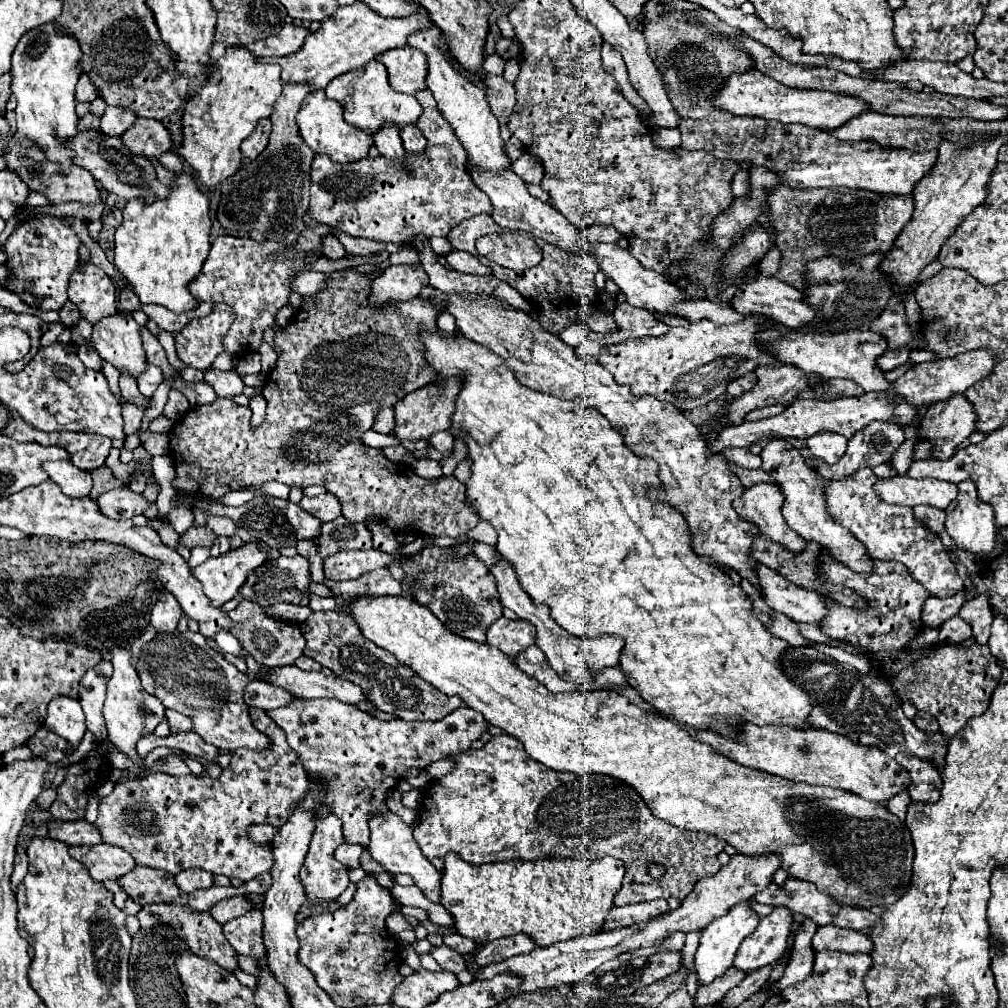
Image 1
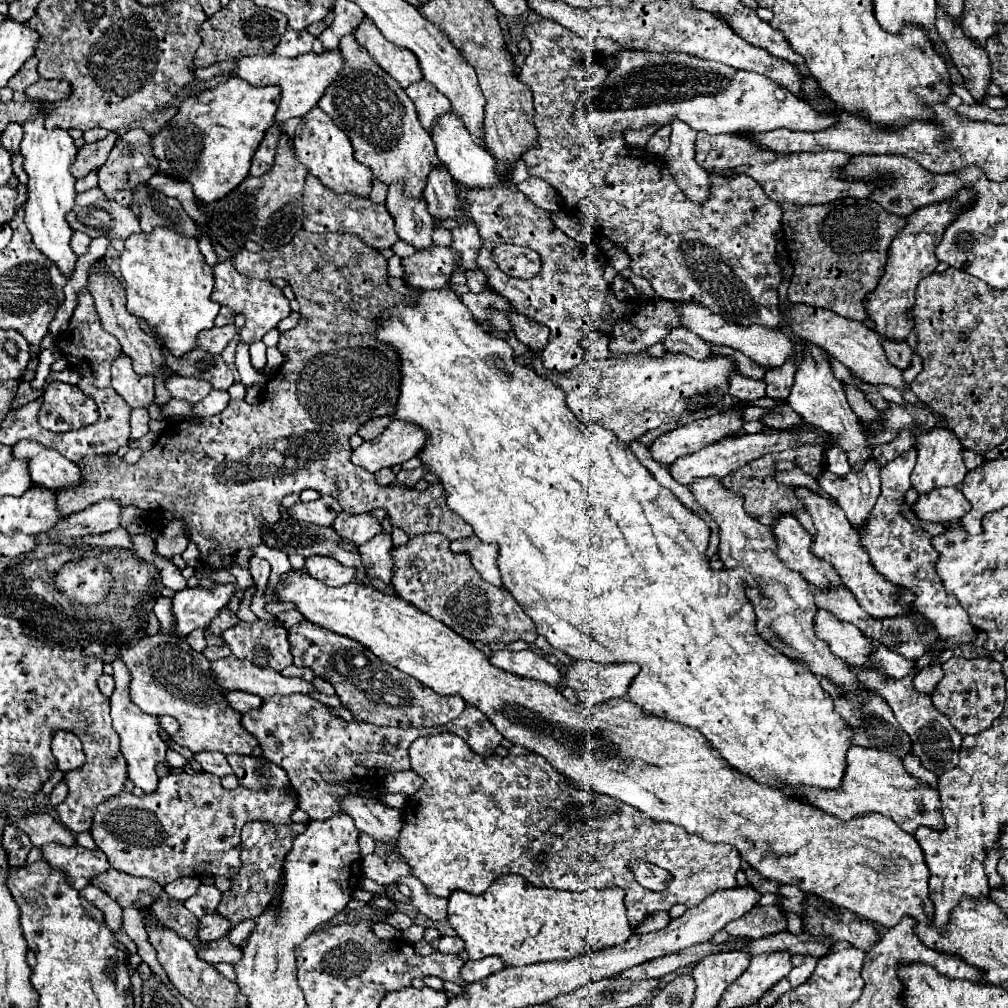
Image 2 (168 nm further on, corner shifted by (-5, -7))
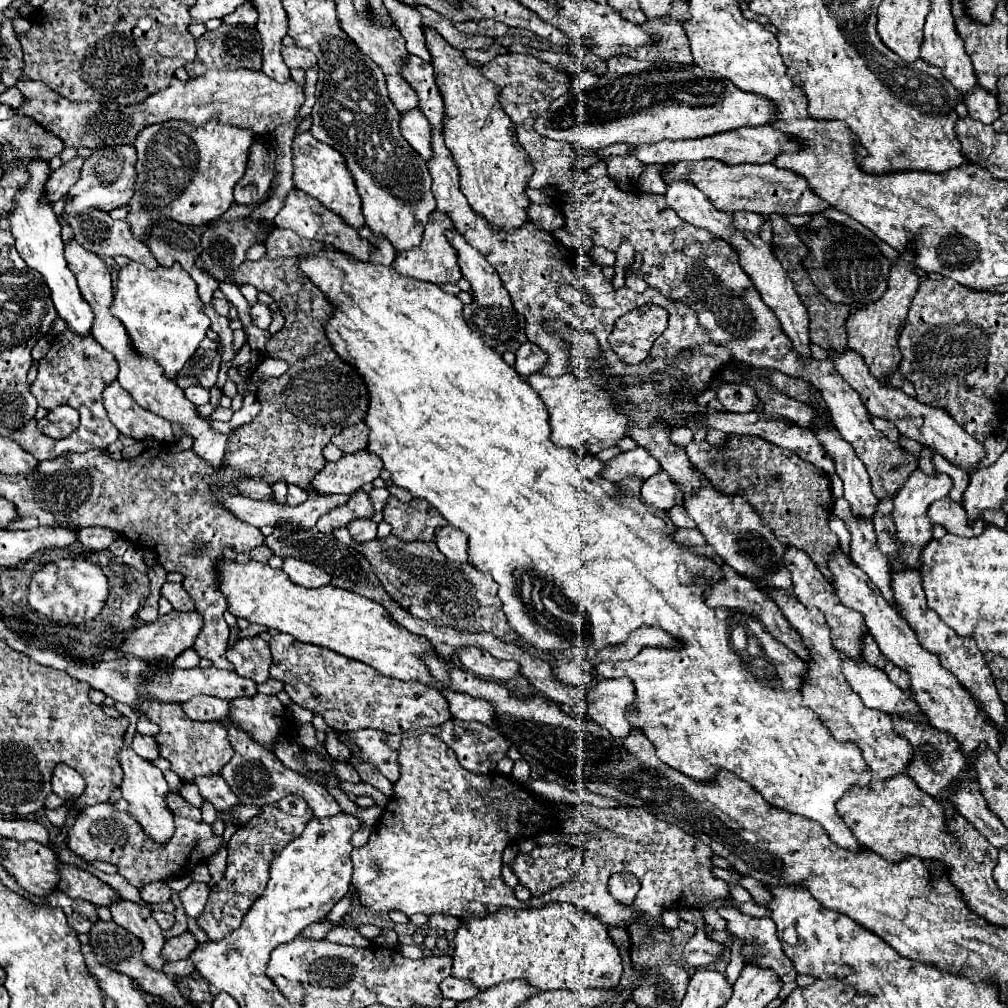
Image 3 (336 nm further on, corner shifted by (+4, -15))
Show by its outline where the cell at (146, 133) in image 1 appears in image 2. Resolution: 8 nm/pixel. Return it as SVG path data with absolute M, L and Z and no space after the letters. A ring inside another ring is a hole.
M128 130L126 134L122 134L112 152L108 154L108 160L104 162L104 166L100 166L96 170L98 174L98 188L112 200L130 206L132 204L132 192L136 190L136 186L146 184L154 172L158 168L158 160L152 156L152 146L150 146L150 134L144 130Z

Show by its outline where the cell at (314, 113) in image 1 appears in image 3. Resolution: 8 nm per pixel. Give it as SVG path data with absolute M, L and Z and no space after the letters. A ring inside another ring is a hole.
M301 132L293 140L293 184L295 188L307 192L309 196L323 202L325 208L339 214L343 220L347 220L351 226L361 228L365 224L365 218L361 214L361 200L355 190L355 182L351 172L347 170L345 158L331 148L325 142L319 142L313 138L311 132Z

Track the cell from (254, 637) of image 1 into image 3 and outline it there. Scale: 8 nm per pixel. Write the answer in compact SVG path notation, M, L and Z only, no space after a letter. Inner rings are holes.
M259 636L243 638L233 644L233 648L227 650L227 660L235 666L235 672L239 676L251 678L257 684L269 680L269 670L273 666L269 642L265 642Z

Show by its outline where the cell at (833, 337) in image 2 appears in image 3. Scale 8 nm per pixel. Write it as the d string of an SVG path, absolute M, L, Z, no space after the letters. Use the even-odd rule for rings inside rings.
M845 348L843 352L835 352L835 356L829 356L831 362L835 364L835 370L843 376L843 380L859 392L863 404L867 406L867 410L871 412L871 416L881 416L881 418L887 418L891 420L899 432L911 440L917 440L919 444L923 446L929 446L931 450L939 452L941 456L945 456L949 462L953 464L959 464L963 466L965 470L971 470L975 468L975 464L979 460L983 460L985 456L985 450L983 450L983 444L979 444L977 440L973 440L945 410L941 408L933 408L933 406L925 406L921 404L917 398L911 398L907 396L903 390L899 388L893 388L881 380L877 380L861 354L853 352L851 348Z

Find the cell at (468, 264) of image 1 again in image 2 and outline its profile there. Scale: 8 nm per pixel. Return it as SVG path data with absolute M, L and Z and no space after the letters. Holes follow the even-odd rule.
M466 270L470 292L482 292L486 288L486 276L482 270Z

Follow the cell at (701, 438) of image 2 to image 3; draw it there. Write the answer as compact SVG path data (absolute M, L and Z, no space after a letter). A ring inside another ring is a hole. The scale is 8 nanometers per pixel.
M637 446L635 450L623 452L617 458L609 460L605 464L603 476L607 476L613 482L619 482L629 476L641 476L643 480L649 480L659 470L661 470L661 464L649 454L649 450L643 446Z

